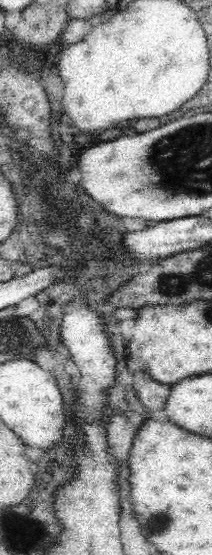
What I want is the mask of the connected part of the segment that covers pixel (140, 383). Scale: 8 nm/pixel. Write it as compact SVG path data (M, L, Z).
M144 371L134 373L134 391L140 403L151 415L161 415L169 395L168 386L162 386Z

